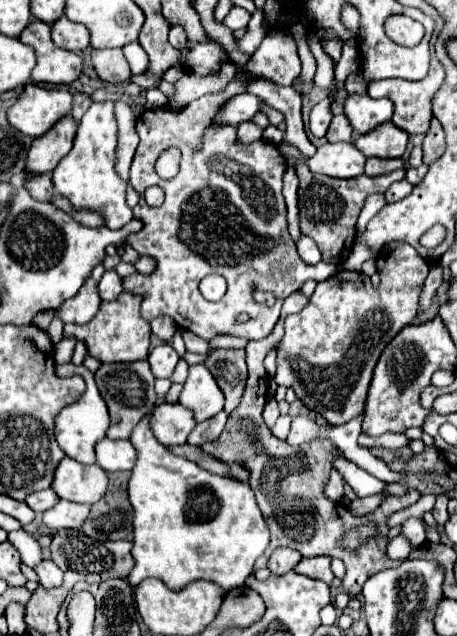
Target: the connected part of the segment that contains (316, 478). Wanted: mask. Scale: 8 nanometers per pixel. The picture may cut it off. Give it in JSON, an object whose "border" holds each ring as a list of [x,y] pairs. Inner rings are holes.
{"border":[[[299,291],[293,293],[289,299],[285,299],[283,309],[281,309],[281,317],[279,323],[275,325],[275,329],[271,331],[271,335],[267,339],[261,341],[249,341],[247,345],[247,367],[249,367],[249,379],[247,379],[247,389],[243,393],[243,399],[239,403],[239,407],[229,415],[229,421],[225,425],[225,433],[221,433],[219,439],[205,443],[201,449],[209,455],[213,455],[215,459],[233,463],[233,461],[243,461],[245,467],[251,471],[251,489],[255,491],[259,509],[267,521],[267,527],[271,529],[271,543],[267,547],[267,551],[257,559],[255,563],[255,571],[267,567],[267,561],[271,557],[271,553],[277,547],[289,547],[295,549],[299,553],[303,553],[303,557],[317,557],[317,555],[329,555],[329,557],[339,557],[345,567],[347,573],[343,577],[343,589],[349,595],[359,595],[363,583],[371,577],[383,571],[383,569],[395,568],[403,561],[389,561],[385,557],[385,545],[387,545],[387,517],[407,505],[413,505],[421,495],[419,491],[409,491],[409,497],[391,497],[389,501],[385,501],[381,507],[377,507],[377,511],[373,511],[371,515],[365,517],[353,517],[347,507],[343,503],[333,503],[329,499],[325,499],[323,495],[323,485],[329,479],[329,471],[333,469],[331,459],[335,453],[339,453],[339,449],[328,439],[316,439],[313,443],[309,443],[309,459],[303,451],[303,447],[293,447],[287,441],[277,439],[267,425],[263,423],[261,411],[265,407],[267,401],[267,391],[269,391],[269,377],[267,371],[263,367],[263,359],[267,355],[267,351],[281,341],[283,337],[283,321],[287,315],[299,313],[309,299],[305,299]],[[363,523],[377,523],[379,533],[367,541],[367,545],[361,545],[357,551],[345,551],[339,545],[339,539],[345,537],[345,533],[349,533],[351,529],[355,529],[355,525],[363,525]]]}

